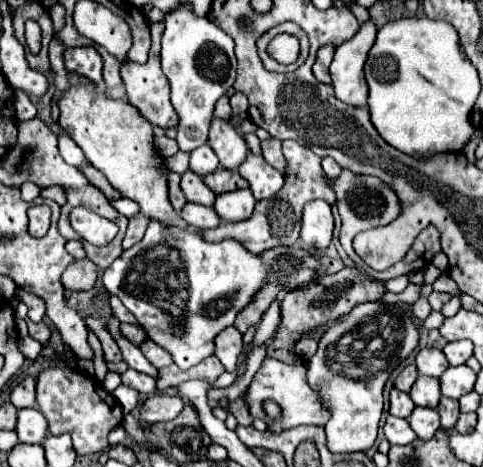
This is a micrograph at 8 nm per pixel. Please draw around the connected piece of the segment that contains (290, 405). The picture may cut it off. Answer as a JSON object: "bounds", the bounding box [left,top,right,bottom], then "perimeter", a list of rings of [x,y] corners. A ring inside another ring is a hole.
{"bounds":[246,357,328,433],"perimeter":[[[266,357],[262,367],[258,369],[258,373],[254,375],[254,379],[250,383],[246,401],[250,405],[252,415],[258,417],[258,419],[264,419],[268,423],[270,431],[276,431],[276,433],[284,431],[284,429],[290,429],[290,427],[296,427],[296,425],[324,425],[324,421],[328,421],[328,411],[324,409],[324,403],[320,401],[320,395],[310,389],[308,379],[306,379],[306,361],[300,359],[300,357],[294,365],[286,365],[278,359]],[[266,399],[276,401],[282,409],[282,417],[274,423],[270,421],[270,417],[262,409]]]}

